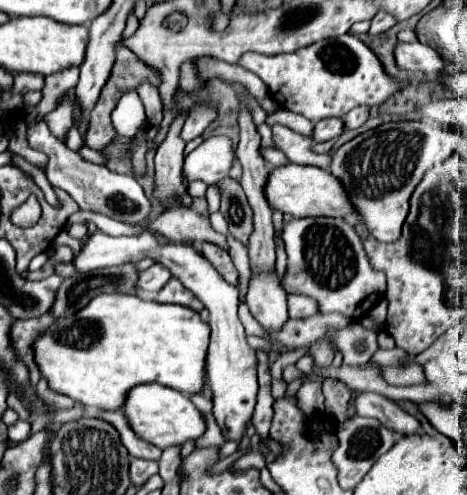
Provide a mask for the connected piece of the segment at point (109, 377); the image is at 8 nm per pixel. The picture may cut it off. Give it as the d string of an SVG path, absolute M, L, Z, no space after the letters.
M99 294L97 298L93 298L93 302L89 302L89 306L85 306L85 310L79 310L73 318L61 318L57 320L49 330L45 330L37 342L35 342L35 360L41 368L41 374L49 380L49 386L61 394L71 396L75 402L81 402L87 408L101 408L101 410L121 410L127 398L127 392L139 384L149 384L149 382L157 382L157 384L165 384L169 388L175 388L179 392L185 394L199 394L205 388L205 354L207 354L207 346L209 346L209 326L199 318L199 312L185 308L185 306L177 306L177 304L159 304L159 302L149 302L149 300L141 300L135 294Z

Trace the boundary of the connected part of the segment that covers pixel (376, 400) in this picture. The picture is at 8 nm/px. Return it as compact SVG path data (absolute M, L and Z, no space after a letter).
M359 392L355 396L355 408L359 416L375 418L383 426L393 428L401 434L413 434L419 428L419 422L411 414L401 410L393 400L375 392Z

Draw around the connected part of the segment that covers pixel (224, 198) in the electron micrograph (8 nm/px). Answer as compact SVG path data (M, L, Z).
M227 176L217 182L217 188L221 194L221 214L229 224L229 232L237 240L247 244L253 232L253 210L245 198L241 184L231 176Z

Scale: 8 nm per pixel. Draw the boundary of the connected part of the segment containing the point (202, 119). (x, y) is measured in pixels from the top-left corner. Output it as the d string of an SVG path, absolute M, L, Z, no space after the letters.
M195 104L185 120L185 126L181 130L181 138L185 142L193 140L195 136L201 136L217 118L217 108L215 104Z

